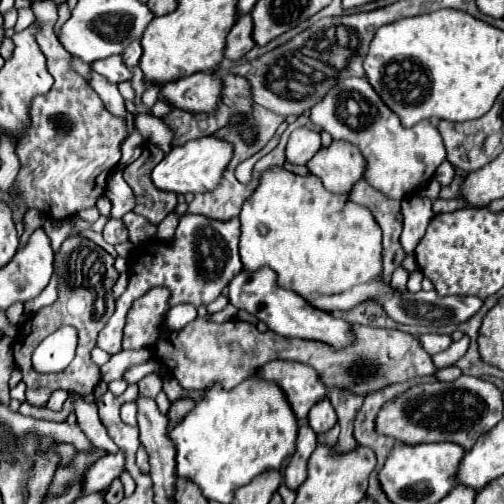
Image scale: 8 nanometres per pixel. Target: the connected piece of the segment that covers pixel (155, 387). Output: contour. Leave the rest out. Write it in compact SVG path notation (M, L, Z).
M149 373L147 377L143 377L137 385L139 385L139 393L145 397L151 397L151 399L155 399L157 393L161 391L161 379L155 373Z

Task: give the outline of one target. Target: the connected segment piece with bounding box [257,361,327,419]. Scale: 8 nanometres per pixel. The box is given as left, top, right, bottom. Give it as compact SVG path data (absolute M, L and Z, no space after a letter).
M271 361L257 371L257 377L275 381L283 389L297 419L305 419L309 409L327 393L315 369L293 361Z

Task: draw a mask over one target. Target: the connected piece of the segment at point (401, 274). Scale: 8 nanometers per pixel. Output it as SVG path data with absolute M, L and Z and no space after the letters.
M403 267L395 269L393 279L391 279L393 289L395 289L395 291L399 291L399 293L405 293L405 291L407 291L407 279L409 279L409 273L407 273Z

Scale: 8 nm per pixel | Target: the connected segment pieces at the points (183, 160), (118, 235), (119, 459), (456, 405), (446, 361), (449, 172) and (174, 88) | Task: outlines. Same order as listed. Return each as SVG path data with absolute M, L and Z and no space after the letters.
M201 137L195 141L187 141L185 145L173 147L171 153L163 157L163 161L153 169L151 179L153 185L161 191L185 195L185 193L205 193L213 191L221 179L223 169L233 157L233 147L225 141L219 141L215 137Z
M111 217L111 219L107 221L105 229L103 229L103 239L105 239L107 243L111 243L111 245L117 245L117 243L127 241L127 229L125 229L123 221Z
M117 451L115 455L107 455L99 459L85 477L83 493L99 493L111 485L113 479L119 479L119 475L125 471L125 457L123 451Z
M461 375L451 383L421 383L389 401L377 415L377 431L401 443L419 445L451 441L469 451L475 441L503 419L501 391L483 379Z
M463 337L463 339L459 339L457 343L451 343L445 351L433 355L433 363L437 365L437 369L451 367L451 365L455 365L455 363L465 355L467 347L469 347L469 337Z
M443 161L441 167L439 167L439 171L435 171L435 179L437 179L443 187L453 181L453 175L455 175L455 171L453 171L453 167L449 165L449 161Z
M193 73L163 85L161 97L175 109L187 113L207 113L219 103L221 79L215 73Z

